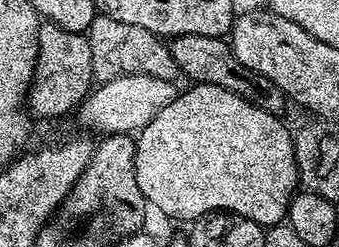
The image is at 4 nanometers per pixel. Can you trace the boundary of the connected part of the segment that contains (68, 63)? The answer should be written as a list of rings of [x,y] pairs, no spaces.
[[[42,20],[37,42],[37,66],[33,72],[33,81],[29,84],[27,108],[34,118],[72,114],[95,85],[89,38],[85,33],[67,31],[53,21]]]

